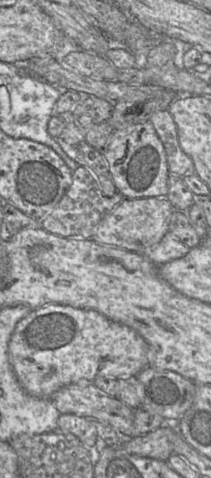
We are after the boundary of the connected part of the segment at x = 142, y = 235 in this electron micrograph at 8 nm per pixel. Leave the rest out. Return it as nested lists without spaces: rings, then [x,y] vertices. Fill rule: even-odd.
[[[167,198],[124,199],[98,224],[92,240],[107,246],[135,253],[143,253],[157,244],[169,231],[169,221],[174,208]]]

